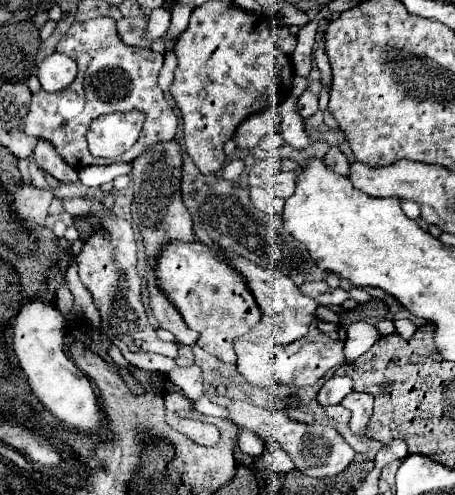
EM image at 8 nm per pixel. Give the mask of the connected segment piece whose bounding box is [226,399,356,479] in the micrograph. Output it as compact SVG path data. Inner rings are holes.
M232 399L230 405L226 407L230 413L230 421L242 429L248 429L252 433L256 433L264 445L270 443L280 443L282 449L292 457L294 467L314 479L326 479L326 477L334 477L340 471L344 471L356 457L356 451L344 441L344 437L334 429L334 427L326 427L326 425L304 425L298 421L292 421L288 417L284 417L282 413L276 411L268 411L262 407L256 407L248 401L236 401Z

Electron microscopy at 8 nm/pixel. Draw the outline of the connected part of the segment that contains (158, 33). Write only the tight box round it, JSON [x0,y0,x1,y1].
[144,9,170,41]

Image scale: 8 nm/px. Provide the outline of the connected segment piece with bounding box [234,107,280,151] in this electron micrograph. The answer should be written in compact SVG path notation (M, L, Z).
M270 107L256 115L250 115L234 133L234 141L238 147L250 151L258 145L262 135L280 133L280 115L278 107Z

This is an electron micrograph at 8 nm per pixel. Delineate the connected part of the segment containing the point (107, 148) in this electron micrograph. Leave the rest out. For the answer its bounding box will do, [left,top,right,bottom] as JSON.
[88,113,144,157]

